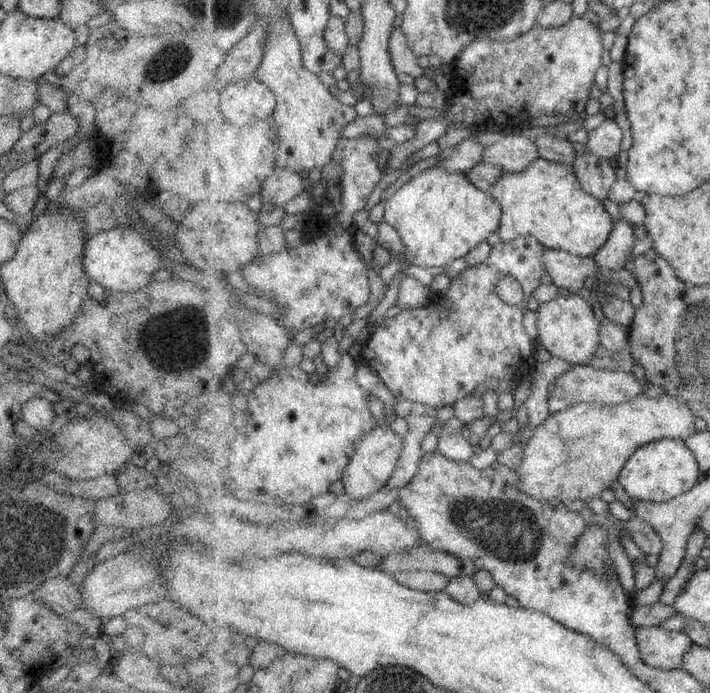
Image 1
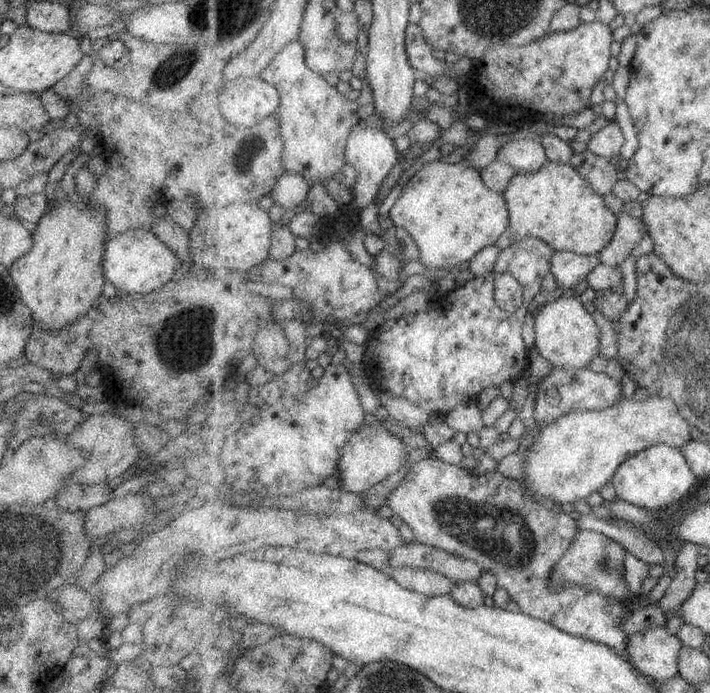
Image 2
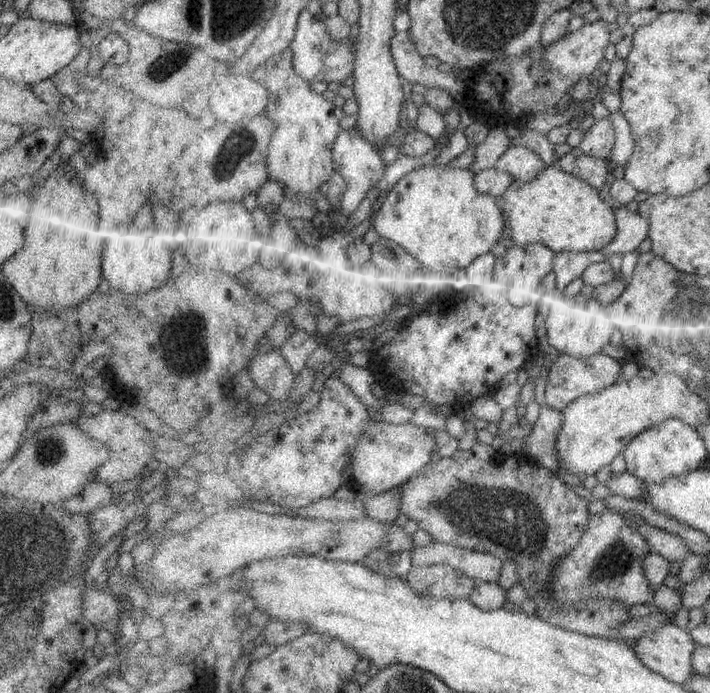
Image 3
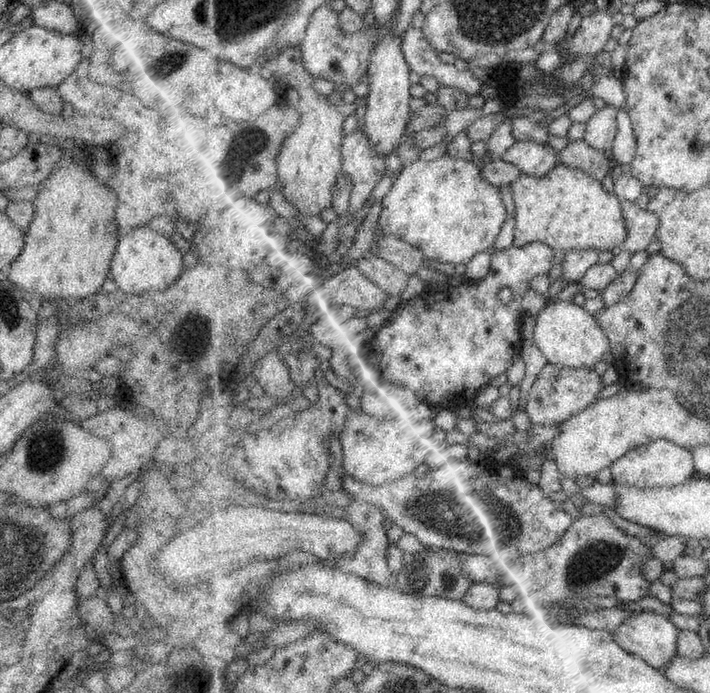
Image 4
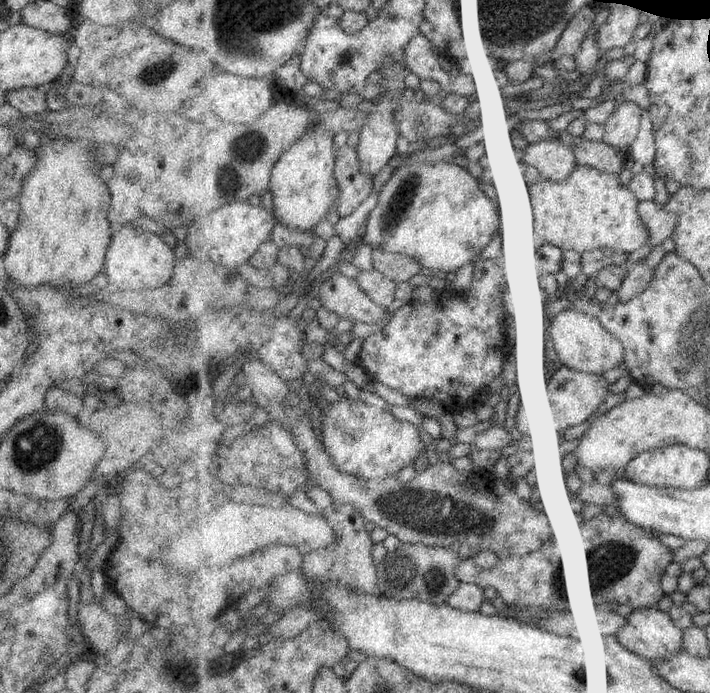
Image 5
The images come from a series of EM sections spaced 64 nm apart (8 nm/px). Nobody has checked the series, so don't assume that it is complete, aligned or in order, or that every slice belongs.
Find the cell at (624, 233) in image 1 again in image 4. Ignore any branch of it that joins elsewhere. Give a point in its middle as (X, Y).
(643, 225)

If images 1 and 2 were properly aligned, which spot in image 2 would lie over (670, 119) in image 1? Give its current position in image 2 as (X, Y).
(673, 124)

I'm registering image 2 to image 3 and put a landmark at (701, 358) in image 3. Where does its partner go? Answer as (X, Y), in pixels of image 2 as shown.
(694, 380)

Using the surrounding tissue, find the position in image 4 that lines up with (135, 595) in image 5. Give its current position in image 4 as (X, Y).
(149, 597)

